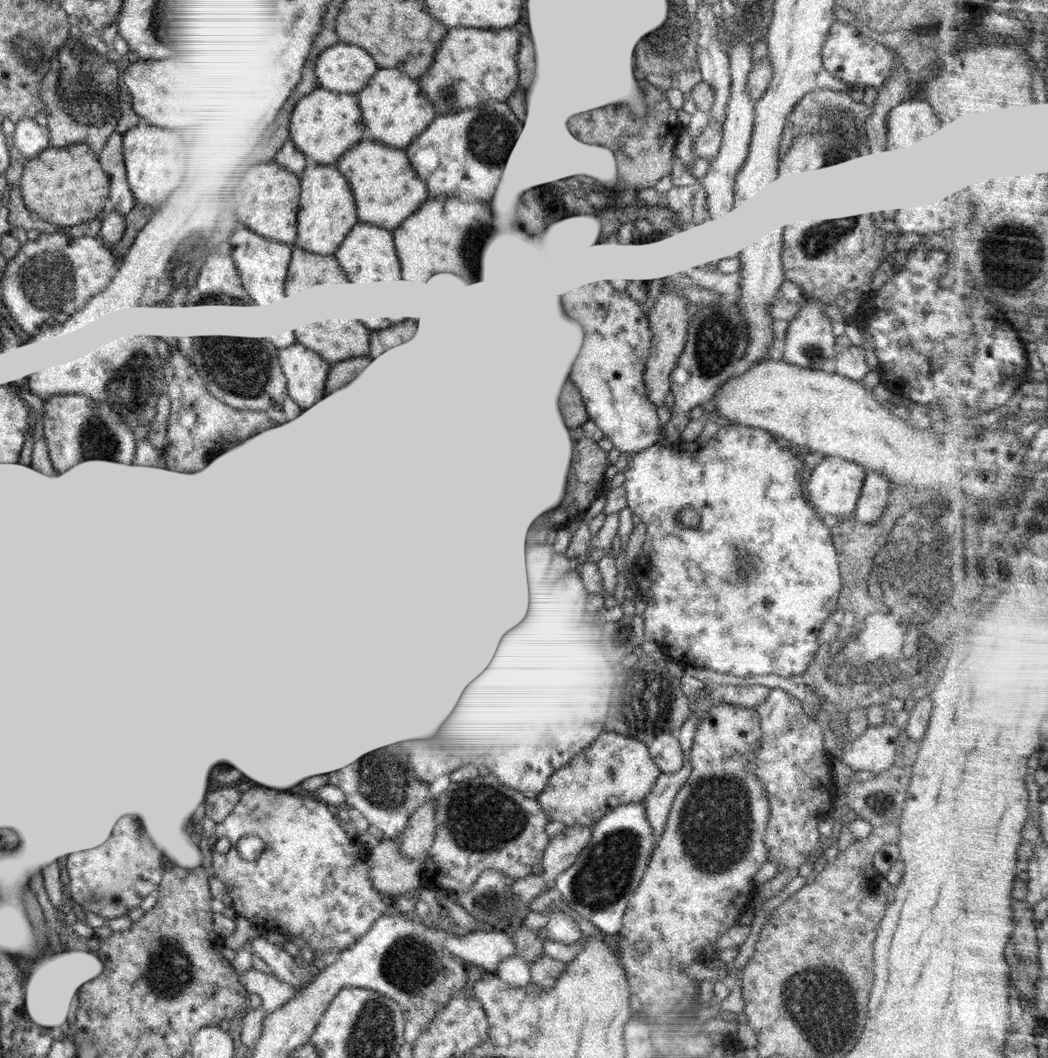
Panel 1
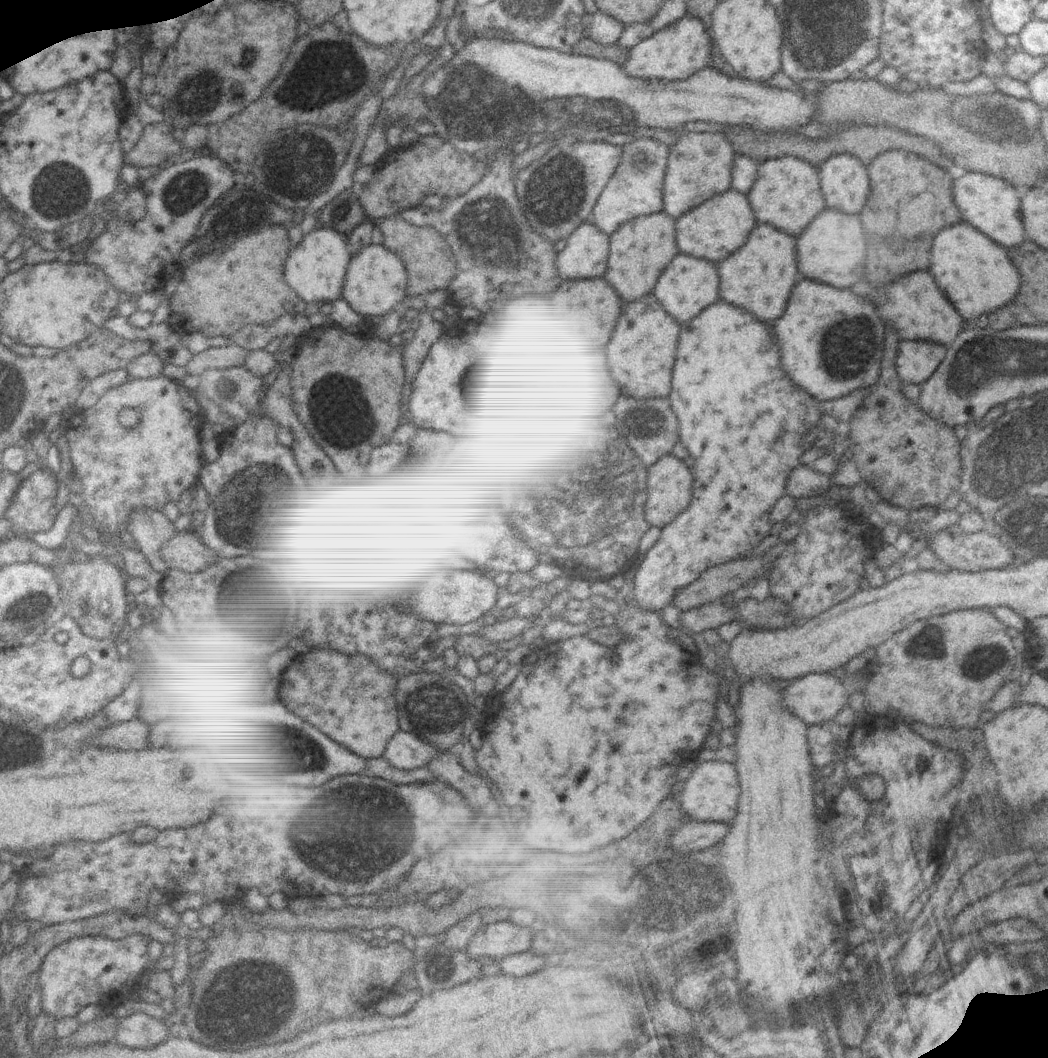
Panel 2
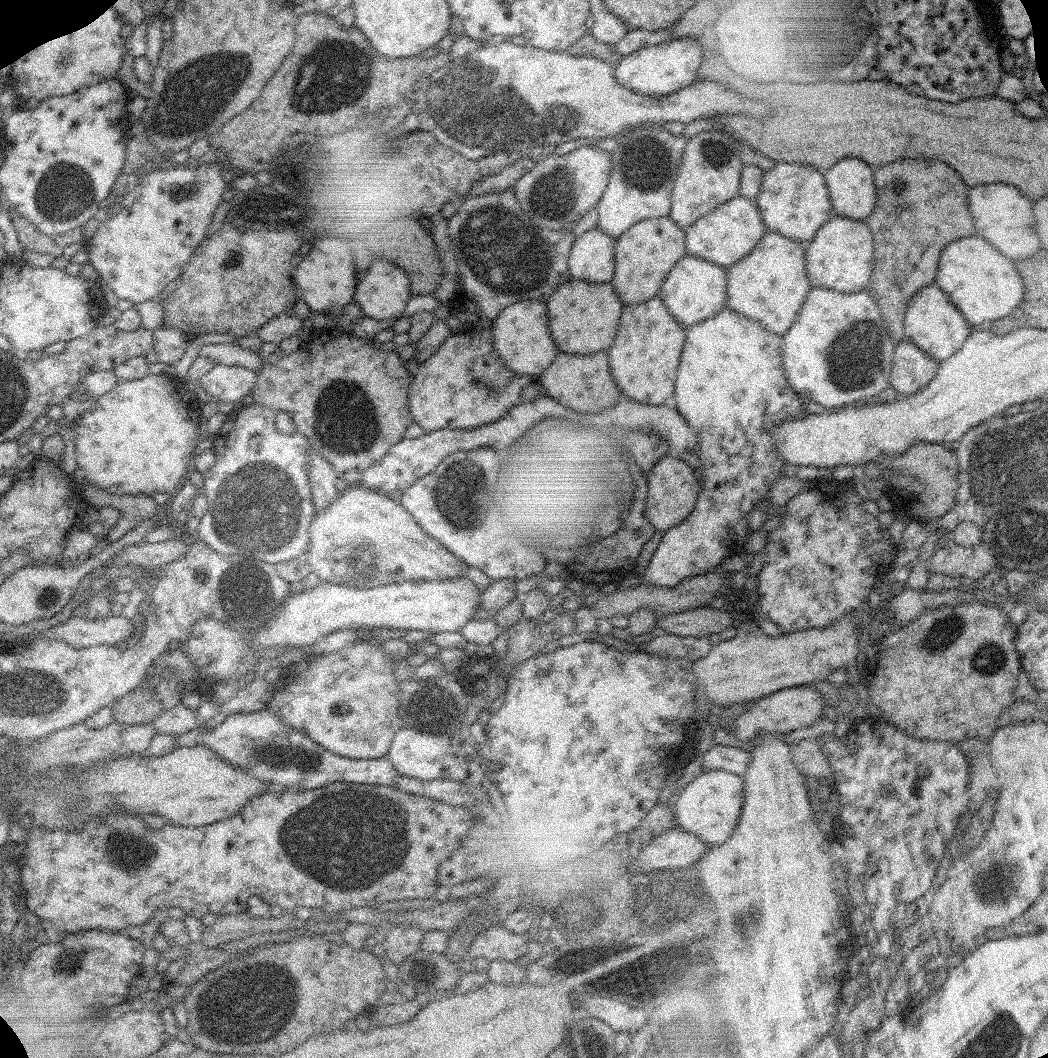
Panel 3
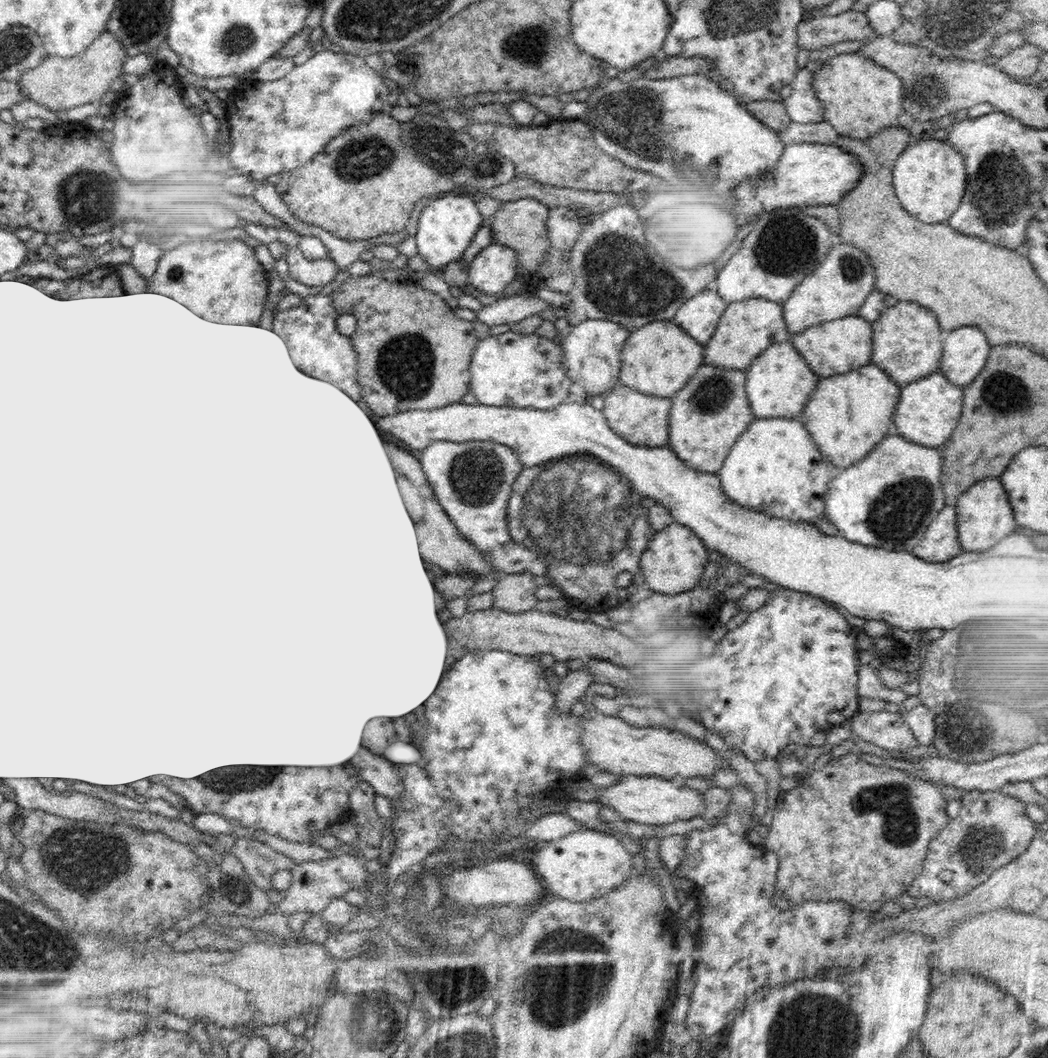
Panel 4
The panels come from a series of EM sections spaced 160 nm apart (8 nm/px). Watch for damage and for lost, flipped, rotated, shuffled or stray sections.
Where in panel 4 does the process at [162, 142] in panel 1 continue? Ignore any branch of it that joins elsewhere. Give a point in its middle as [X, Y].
[824, 174]

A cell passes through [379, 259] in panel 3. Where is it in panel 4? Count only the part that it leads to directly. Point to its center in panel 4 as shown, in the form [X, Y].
[495, 267]

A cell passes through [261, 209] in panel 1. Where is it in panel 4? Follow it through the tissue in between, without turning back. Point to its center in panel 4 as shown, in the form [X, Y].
[835, 291]

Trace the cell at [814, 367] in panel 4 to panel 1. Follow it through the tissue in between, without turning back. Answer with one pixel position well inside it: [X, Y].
[327, 212]

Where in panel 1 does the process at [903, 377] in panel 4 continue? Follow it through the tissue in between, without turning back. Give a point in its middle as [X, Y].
[324, 126]

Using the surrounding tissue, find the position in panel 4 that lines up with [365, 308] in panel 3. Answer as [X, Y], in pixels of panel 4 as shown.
[467, 263]

